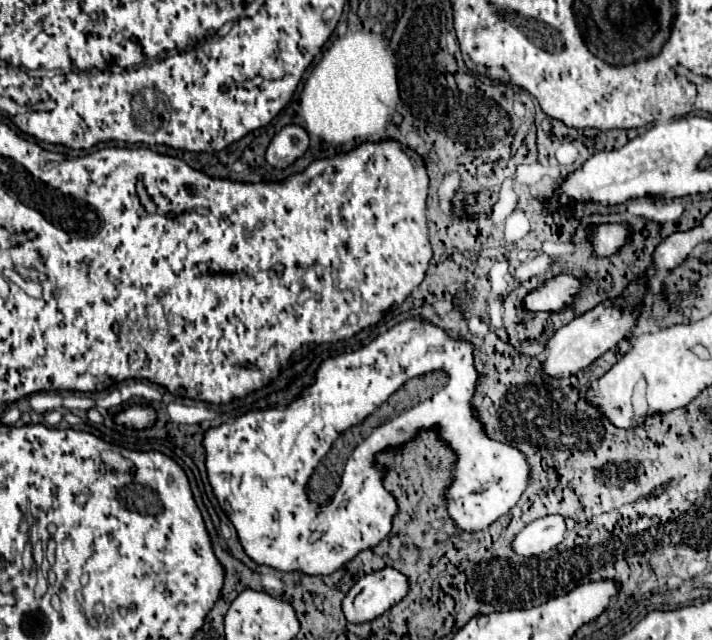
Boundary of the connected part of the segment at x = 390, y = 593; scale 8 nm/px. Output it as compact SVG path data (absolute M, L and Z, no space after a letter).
M383 568L359 578L343 600L345 618L353 624L369 622L397 602L401 602L409 592L407 576L395 568Z

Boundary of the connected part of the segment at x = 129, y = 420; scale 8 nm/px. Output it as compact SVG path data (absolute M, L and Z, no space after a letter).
M129 406L115 416L115 422L127 428L149 428L155 422L155 410L151 406Z

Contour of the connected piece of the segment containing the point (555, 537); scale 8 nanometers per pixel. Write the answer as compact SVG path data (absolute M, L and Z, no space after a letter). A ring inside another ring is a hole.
M543 516L527 524L515 538L513 550L521 556L535 556L549 552L565 538L565 520L563 516Z

